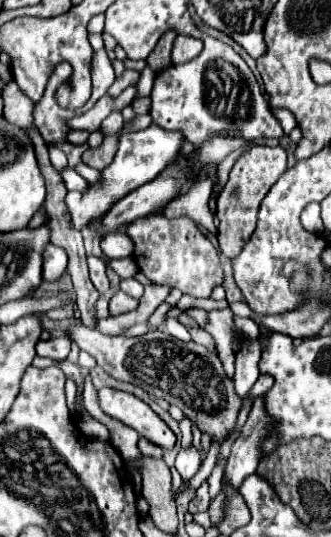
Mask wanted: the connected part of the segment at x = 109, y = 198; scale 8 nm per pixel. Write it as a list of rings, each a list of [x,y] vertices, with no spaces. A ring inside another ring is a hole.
[[[148,126],[138,132],[126,132],[120,136],[118,142],[118,154],[114,162],[102,172],[100,184],[90,184],[86,192],[69,191],[66,195],[66,206],[70,210],[74,228],[84,228],[90,220],[100,218],[104,212],[112,208],[114,202],[130,194],[130,190],[136,190],[142,186],[142,182],[150,182],[150,178],[156,178],[166,166],[174,164],[182,154],[182,144],[186,142],[184,134],[180,130],[164,130],[160,126]],[[100,204],[100,212],[98,212]]]

